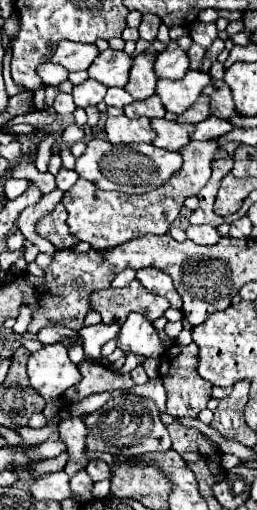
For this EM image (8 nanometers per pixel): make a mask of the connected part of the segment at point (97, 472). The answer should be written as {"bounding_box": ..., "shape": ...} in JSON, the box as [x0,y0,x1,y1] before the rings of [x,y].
{"bounding_box":[85,459,111,481],"shape":[[[93,459],[93,461],[89,461],[85,469],[87,469],[87,473],[91,475],[93,481],[109,479],[109,475],[111,475],[111,469],[109,469],[109,465],[107,465],[103,459]]]}

